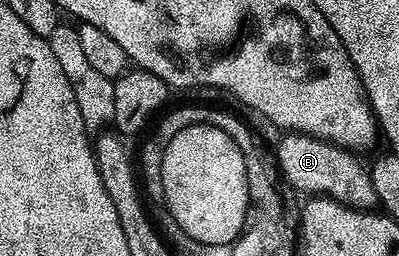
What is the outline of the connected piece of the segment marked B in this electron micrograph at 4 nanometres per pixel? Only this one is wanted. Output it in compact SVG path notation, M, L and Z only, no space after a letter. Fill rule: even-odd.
M285 132L275 147L275 157L284 185L302 190L305 196L324 196L342 202L356 210L373 210L378 205L375 184L371 184L369 166L361 163L356 153L344 150L322 138L310 134Z

